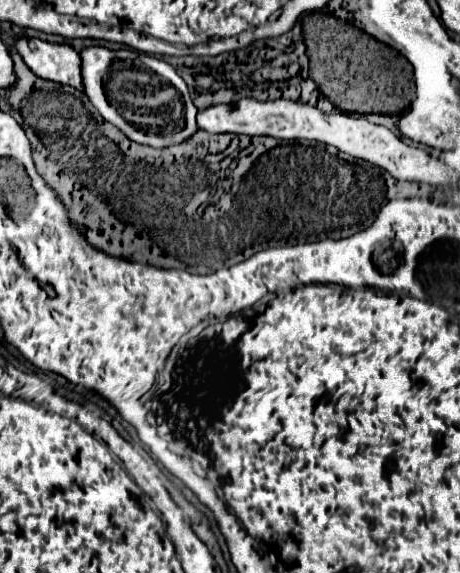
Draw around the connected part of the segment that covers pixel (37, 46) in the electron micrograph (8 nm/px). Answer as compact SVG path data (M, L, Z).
M21 38L17 42L17 52L39 78L83 90L81 56L71 46L49 44L37 38Z

